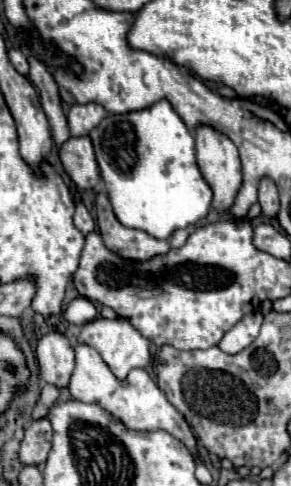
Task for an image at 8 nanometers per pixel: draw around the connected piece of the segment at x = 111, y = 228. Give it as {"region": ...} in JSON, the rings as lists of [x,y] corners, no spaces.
{"region":[[[100,192],[96,196],[96,216],[98,216],[100,236],[104,238],[104,244],[108,246],[108,250],[112,250],[114,254],[120,254],[120,258],[124,260],[146,262],[170,250],[166,240],[156,240],[144,232],[122,226],[112,212],[106,192]]]}

